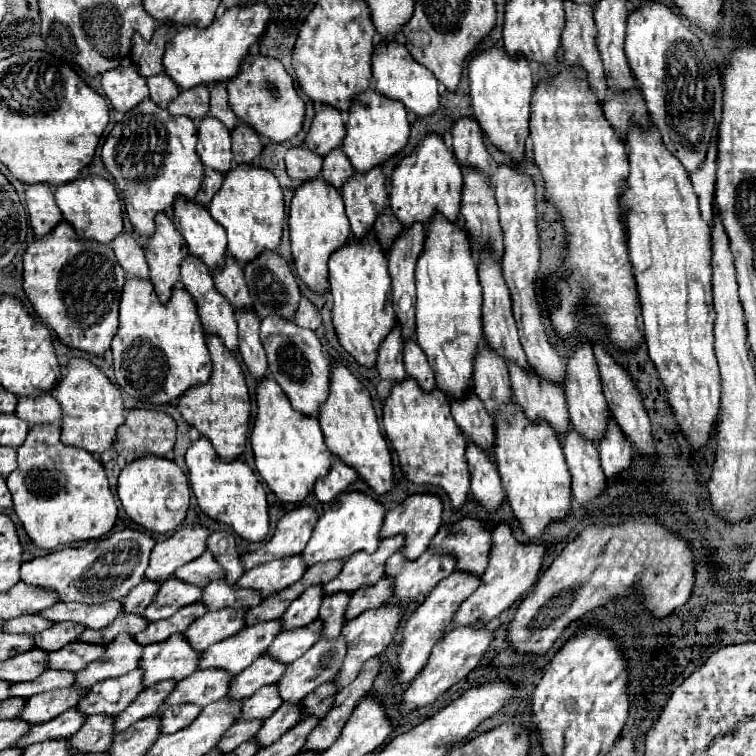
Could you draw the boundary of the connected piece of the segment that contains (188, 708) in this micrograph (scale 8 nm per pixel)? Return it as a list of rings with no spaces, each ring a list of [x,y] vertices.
[[[178,704],[178,706],[168,706],[162,712],[162,734],[172,734],[184,726],[190,726],[194,718],[200,714],[200,706],[196,704]]]

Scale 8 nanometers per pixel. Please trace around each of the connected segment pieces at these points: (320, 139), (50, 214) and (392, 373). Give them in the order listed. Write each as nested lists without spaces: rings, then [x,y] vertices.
[[[322,104],[306,134],[306,146],[324,156],[328,150],[340,148],[344,140],[344,116],[340,110]]]
[[[46,182],[28,186],[26,190],[26,208],[30,216],[30,226],[36,236],[48,234],[60,220],[60,208],[56,206],[52,188]]]
[[[396,324],[392,328],[392,332],[384,338],[384,342],[380,344],[378,350],[378,360],[376,360],[376,368],[380,378],[386,378],[390,382],[398,382],[404,380],[406,370],[404,370],[404,362],[402,362],[402,330],[400,324]]]

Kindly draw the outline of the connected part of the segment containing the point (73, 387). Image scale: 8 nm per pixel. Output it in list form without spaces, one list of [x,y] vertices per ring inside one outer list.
[[[72,358],[68,374],[58,382],[56,400],[62,406],[62,442],[84,448],[92,454],[102,454],[114,442],[118,426],[124,424],[124,402],[120,390],[110,378],[86,358]]]

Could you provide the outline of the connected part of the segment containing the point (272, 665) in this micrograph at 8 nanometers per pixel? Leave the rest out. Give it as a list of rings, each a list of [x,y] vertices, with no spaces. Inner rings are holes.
[[[262,654],[260,658],[256,658],[256,662],[252,662],[252,666],[248,666],[248,670],[244,670],[244,674],[238,674],[232,682],[232,688],[228,692],[228,696],[232,698],[248,698],[252,696],[256,690],[260,690],[266,684],[278,682],[284,676],[284,670],[288,668],[288,664]]]

